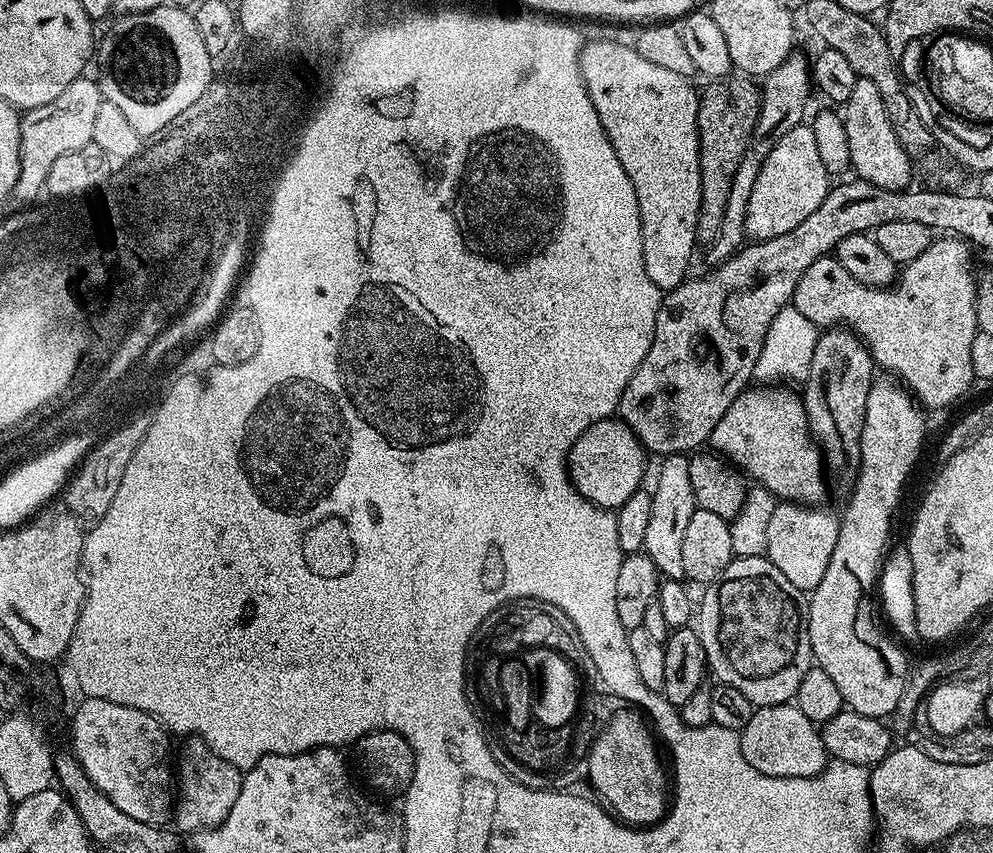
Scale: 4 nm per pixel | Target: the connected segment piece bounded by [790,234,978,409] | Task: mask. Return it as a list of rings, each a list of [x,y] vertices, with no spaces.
[[[951,234],[945,235],[943,238],[933,239],[930,246],[926,246],[923,254],[918,254],[918,258],[914,258],[914,262],[903,265],[902,271],[899,273],[898,279],[889,284],[886,288],[871,288],[862,282],[858,282],[854,278],[854,274],[850,274],[850,270],[846,270],[846,266],[842,266],[836,261],[835,255],[829,254],[818,258],[814,262],[810,262],[809,268],[802,274],[802,279],[798,281],[798,286],[794,286],[794,294],[792,295],[790,304],[798,310],[798,314],[810,318],[810,322],[814,322],[818,326],[840,326],[845,329],[851,329],[863,341],[865,347],[868,348],[869,354],[877,369],[885,368],[885,373],[891,374],[895,379],[901,381],[905,388],[916,397],[917,401],[925,409],[928,408],[948,408],[955,402],[959,396],[964,396],[968,392],[968,387],[974,384],[972,367],[970,366],[970,342],[974,342],[977,334],[977,324],[975,318],[975,302],[977,296],[977,273],[972,273],[972,252],[967,240],[959,239]]]

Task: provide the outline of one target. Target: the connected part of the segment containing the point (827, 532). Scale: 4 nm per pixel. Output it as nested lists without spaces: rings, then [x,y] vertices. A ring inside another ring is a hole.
[[[780,502],[769,521],[766,555],[803,592],[811,592],[822,580],[840,529],[839,515],[822,509]]]

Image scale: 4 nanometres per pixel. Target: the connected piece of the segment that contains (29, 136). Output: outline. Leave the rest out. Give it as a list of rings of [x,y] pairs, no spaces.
[[[81,78],[70,82],[70,86],[66,86],[66,90],[58,94],[58,98],[54,98],[54,102],[46,102],[46,106],[30,108],[23,113],[20,121],[20,173],[14,193],[15,199],[26,200],[22,202],[35,201],[35,196],[45,191],[50,166],[54,166],[54,162],[58,162],[62,154],[74,154],[74,150],[82,150],[87,144],[92,143],[94,118],[98,114],[102,93],[99,83],[95,79],[88,79]]]

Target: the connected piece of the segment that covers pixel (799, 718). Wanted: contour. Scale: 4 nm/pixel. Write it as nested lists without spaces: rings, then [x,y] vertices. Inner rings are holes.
[[[792,702],[756,708],[750,722],[746,722],[740,732],[740,745],[746,762],[767,776],[819,776],[830,763],[828,752],[822,746],[820,728],[812,724],[810,718],[806,718],[806,714],[802,714],[802,710]]]

